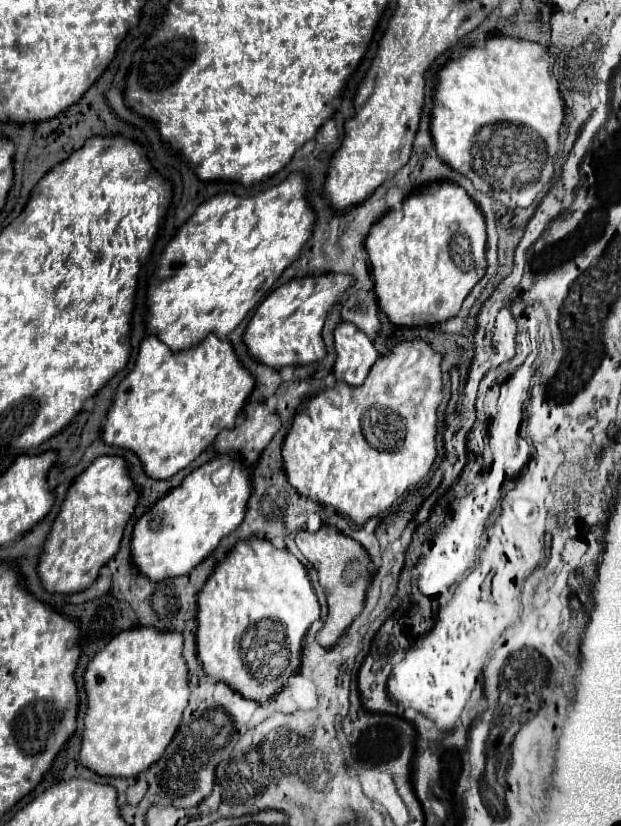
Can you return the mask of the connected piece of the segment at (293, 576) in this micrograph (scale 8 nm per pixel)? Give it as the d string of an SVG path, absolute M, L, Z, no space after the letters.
M252 537L250 541L240 541L228 555L226 555L226 561L222 561L216 571L210 575L210 579L206 581L206 585L202 587L202 591L198 593L198 631L196 631L196 645L198 645L198 657L202 661L202 667L204 671L214 679L214 681L220 681L220 683L226 683L228 687L232 687L236 693L240 693L244 699L250 699L258 705L274 699L286 685L288 677L290 675L296 675L298 669L300 669L300 663L302 663L302 649L304 649L304 637L310 629L310 625L314 621L320 619L320 605L318 605L318 597L312 589L312 583L308 579L308 573L306 569L302 567L302 563L286 549L276 549L270 541L266 539L258 539L258 537Z

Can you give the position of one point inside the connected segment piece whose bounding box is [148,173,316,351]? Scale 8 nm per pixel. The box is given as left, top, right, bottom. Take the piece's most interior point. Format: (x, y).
(225, 258)

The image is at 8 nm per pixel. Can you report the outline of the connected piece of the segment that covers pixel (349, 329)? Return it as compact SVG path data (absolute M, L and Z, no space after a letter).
M342 323L334 331L336 341L336 365L334 377L348 385L362 385L372 365L378 361L378 351L372 341L352 323Z

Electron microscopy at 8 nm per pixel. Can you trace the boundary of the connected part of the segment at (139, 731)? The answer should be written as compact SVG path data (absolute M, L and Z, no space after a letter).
M154 627L122 631L90 661L84 673L84 683L88 713L84 717L80 763L98 775L136 777L164 755L188 705L188 667L182 659L182 635L178 635L178 631L154 631Z

